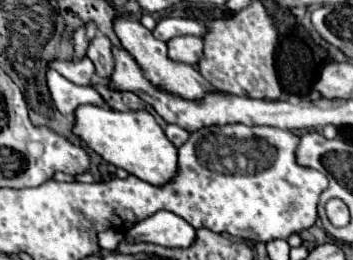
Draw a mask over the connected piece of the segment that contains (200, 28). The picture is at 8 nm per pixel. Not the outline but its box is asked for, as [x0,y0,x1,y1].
[153,17,207,41]

